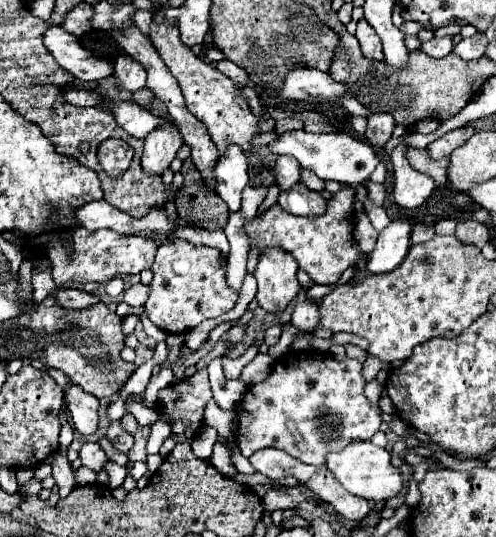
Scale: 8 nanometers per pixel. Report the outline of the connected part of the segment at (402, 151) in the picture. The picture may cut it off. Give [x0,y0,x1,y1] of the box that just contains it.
[390,145,434,209]

